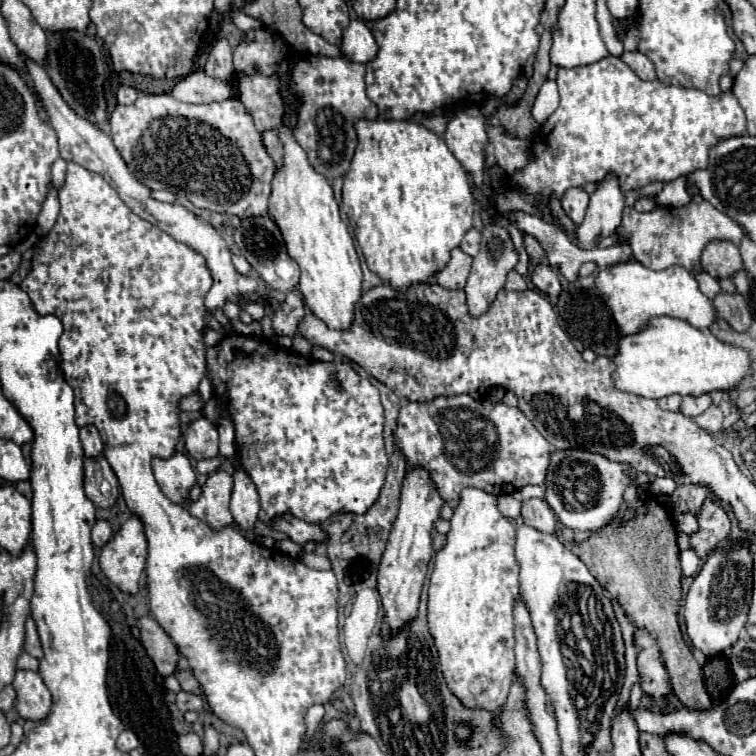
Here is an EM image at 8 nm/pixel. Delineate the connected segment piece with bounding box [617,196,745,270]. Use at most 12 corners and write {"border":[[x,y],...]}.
{"border":[[701,196],[623,210],[617,236],[645,268],[699,266],[711,238],[741,226]]}

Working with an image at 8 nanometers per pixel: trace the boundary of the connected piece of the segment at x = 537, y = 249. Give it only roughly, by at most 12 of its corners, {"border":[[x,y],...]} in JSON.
{"border":[[529,234],[523,244],[529,266],[537,266],[545,254],[543,246]]}

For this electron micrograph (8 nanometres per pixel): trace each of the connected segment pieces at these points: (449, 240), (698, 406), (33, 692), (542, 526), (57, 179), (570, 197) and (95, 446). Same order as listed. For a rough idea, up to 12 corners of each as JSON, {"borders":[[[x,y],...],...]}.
{"borders":[[[359,120],[341,208],[367,266],[427,282],[473,228],[419,122]],[[711,396],[683,398],[679,412],[695,418],[711,404]],[[37,672],[13,680],[23,720],[45,720],[51,692]],[[541,498],[521,508],[523,522],[543,534],[561,532],[553,510]],[[57,158],[51,166],[53,186],[59,188],[63,184],[65,162]],[[569,188],[561,206],[579,226],[589,204],[583,188]],[[95,426],[79,430],[87,458],[103,454],[103,442]]]}

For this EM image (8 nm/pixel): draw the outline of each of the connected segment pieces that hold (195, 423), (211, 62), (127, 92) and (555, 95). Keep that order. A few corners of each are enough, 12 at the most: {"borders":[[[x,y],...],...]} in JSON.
{"borders":[[[203,414],[187,424],[195,462],[219,456],[217,424]],[[217,38],[209,50],[205,72],[229,78],[233,48]],[[121,86],[117,92],[119,104],[133,104],[137,90]],[[547,80],[533,104],[533,118],[543,124],[559,106],[559,92]]]}

